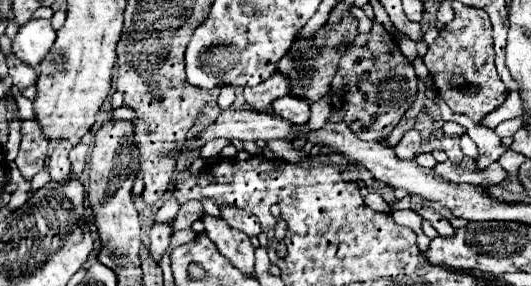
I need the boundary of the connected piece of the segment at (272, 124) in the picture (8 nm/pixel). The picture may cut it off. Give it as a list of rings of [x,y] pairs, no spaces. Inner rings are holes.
[[[227,108],[227,110],[223,110],[219,114],[219,118],[211,126],[203,128],[195,136],[197,142],[191,146],[191,150],[201,148],[205,142],[209,142],[213,138],[227,138],[227,140],[257,140],[257,138],[273,140],[273,138],[289,138],[289,140],[293,140],[293,136],[289,136],[291,128],[293,128],[293,124],[285,124],[285,122],[277,120],[277,116],[273,116],[269,112],[255,112],[255,110],[235,110],[233,112],[231,108]]]

